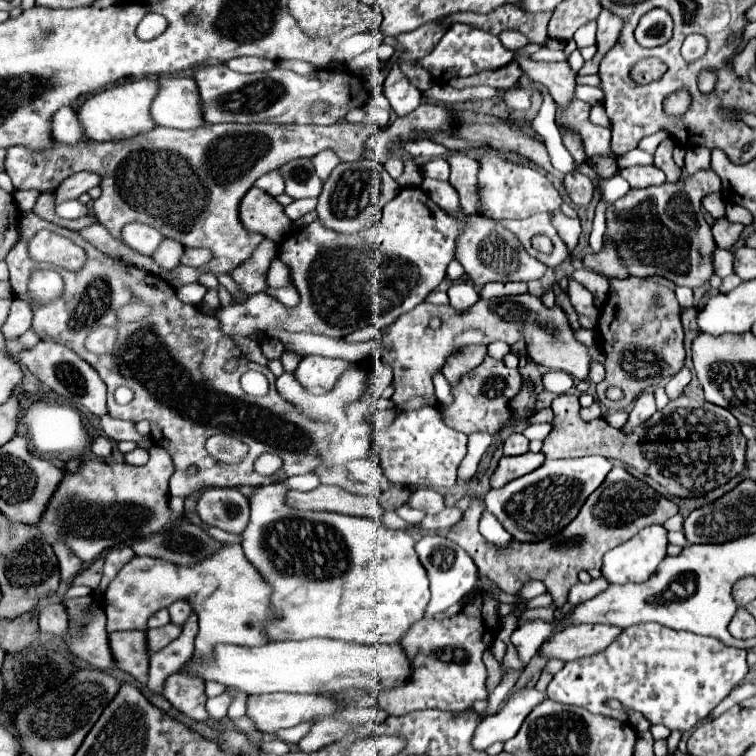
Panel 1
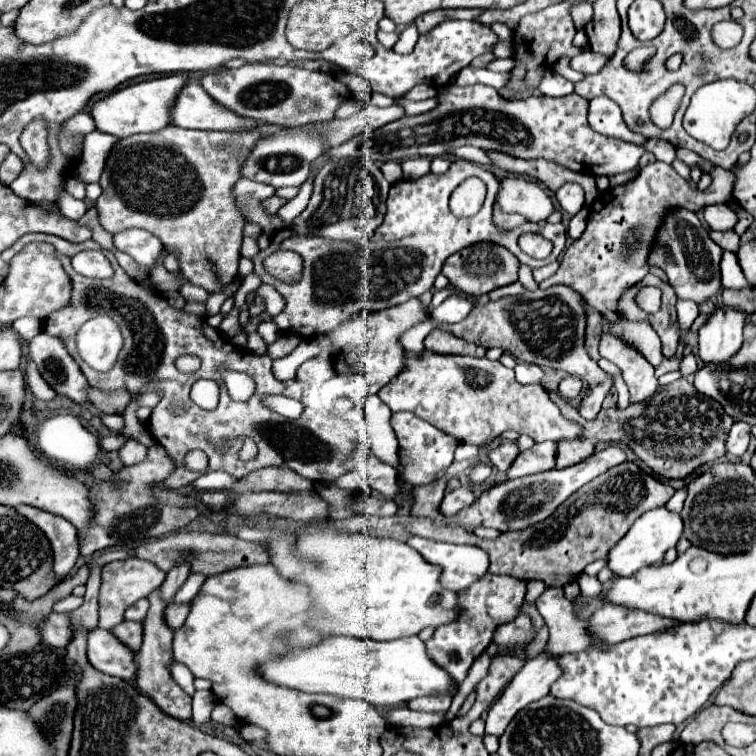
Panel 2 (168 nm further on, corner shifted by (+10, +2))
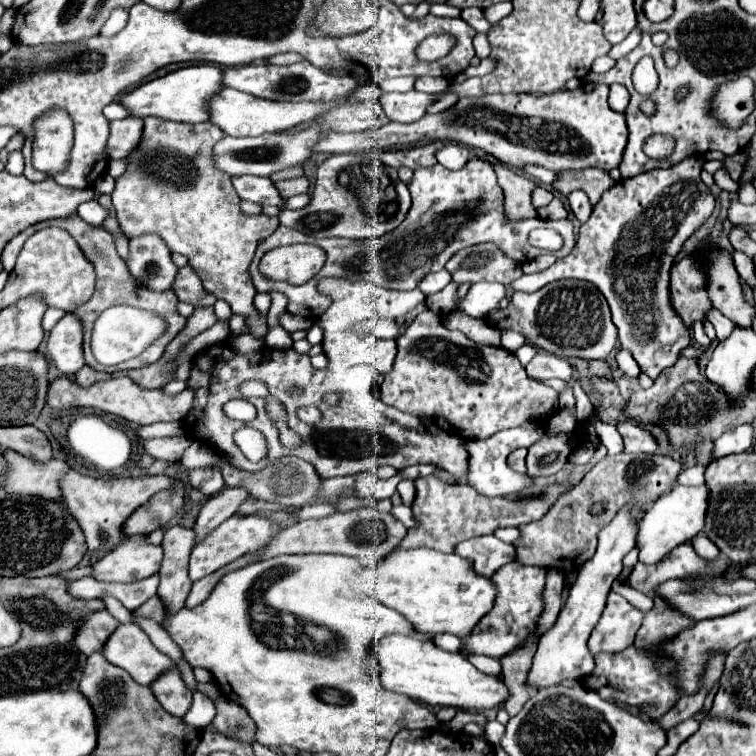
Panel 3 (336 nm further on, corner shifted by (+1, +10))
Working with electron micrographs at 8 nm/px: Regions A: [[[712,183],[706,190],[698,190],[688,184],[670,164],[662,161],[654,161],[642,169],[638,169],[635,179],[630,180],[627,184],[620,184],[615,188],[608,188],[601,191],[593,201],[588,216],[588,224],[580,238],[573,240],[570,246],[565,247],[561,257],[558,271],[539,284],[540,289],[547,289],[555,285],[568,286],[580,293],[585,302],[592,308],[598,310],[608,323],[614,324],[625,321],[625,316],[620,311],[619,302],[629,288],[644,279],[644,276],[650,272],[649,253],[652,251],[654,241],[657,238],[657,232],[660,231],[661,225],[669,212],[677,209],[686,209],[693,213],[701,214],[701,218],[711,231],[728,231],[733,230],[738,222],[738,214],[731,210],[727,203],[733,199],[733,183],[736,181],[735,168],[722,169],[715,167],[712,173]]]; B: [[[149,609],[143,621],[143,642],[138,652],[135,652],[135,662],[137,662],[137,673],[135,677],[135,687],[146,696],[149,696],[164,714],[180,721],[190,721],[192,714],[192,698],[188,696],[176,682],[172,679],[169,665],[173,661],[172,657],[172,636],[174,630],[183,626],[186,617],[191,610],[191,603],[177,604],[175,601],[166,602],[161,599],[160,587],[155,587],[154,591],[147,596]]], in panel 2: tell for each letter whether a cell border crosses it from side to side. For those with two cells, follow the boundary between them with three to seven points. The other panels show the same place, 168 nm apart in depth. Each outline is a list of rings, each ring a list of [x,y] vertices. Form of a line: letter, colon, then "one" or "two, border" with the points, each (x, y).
A: two, border (726, 203), (708, 205), (701, 214)
B: two, border (167, 602), (164, 608), (164, 621), (173, 630)

